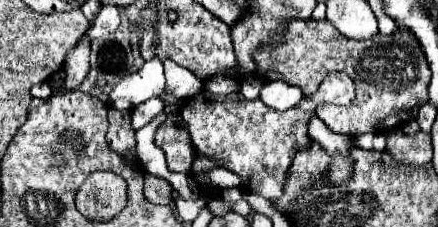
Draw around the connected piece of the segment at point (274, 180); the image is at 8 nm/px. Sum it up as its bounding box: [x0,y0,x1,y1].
[181,73,355,199]

